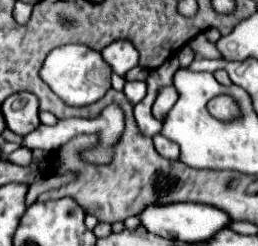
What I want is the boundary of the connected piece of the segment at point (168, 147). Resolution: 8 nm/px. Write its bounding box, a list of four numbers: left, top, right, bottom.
[154,135,180,161]

